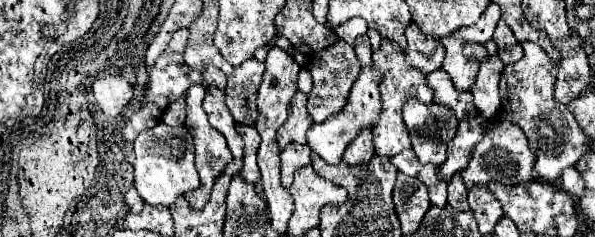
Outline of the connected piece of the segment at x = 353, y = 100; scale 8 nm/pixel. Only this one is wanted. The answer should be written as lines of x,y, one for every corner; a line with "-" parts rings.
366,34
356,38
354,50
356,50
356,56
362,64
362,72
360,72
356,84
352,86
352,92
348,96
348,104
344,106
344,110
340,114
328,118
324,124
314,124
308,130
308,146
312,148
312,152
316,152
324,160
328,160
328,164
338,164
342,160
342,154
344,154
346,146
356,138
356,132
360,132
360,128
364,128
364,124
372,126
376,122
376,116
380,114
380,108
382,108
380,90
378,90
378,82
382,80
382,72
372,68
372,48
370,48
370,40

